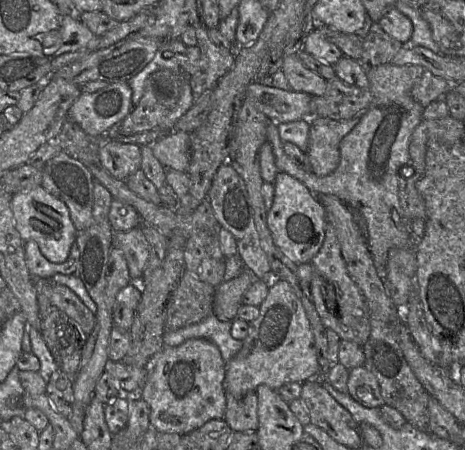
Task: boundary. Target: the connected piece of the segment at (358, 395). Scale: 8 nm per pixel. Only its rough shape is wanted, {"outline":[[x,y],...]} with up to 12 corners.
{"outline":[[349,370],[347,393],[366,408],[385,404],[377,378]]}

